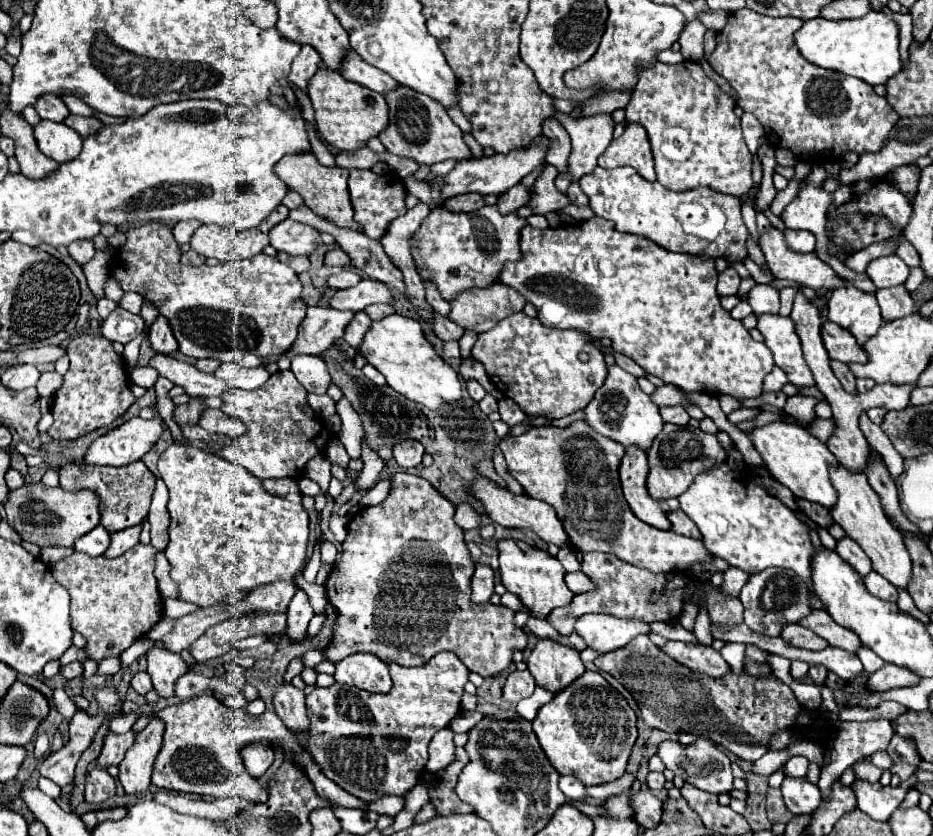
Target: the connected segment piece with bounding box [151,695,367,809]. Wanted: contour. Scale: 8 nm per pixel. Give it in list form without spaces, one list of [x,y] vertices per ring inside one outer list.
[[[199,695],[185,703],[161,709],[157,717],[165,723],[163,745],[159,755],[155,757],[151,779],[153,785],[159,789],[211,795],[215,799],[243,797],[261,803],[267,799],[267,793],[257,783],[257,779],[251,779],[245,773],[241,751],[253,741],[269,741],[269,743],[277,741],[277,749],[283,753],[283,761],[295,761],[295,765],[301,765],[303,773],[311,777],[311,783],[315,785],[319,797],[329,801],[331,807],[351,807],[351,809],[367,807],[367,803],[357,801],[357,797],[351,797],[351,793],[339,789],[331,779],[323,777],[317,763],[305,749],[299,747],[291,729],[283,725],[277,713],[265,711],[263,715],[251,715],[247,711],[229,709],[213,695]]]

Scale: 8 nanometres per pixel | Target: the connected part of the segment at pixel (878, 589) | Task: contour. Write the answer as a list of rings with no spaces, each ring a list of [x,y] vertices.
[[[871,571],[863,581],[865,581],[865,585],[867,585],[867,589],[869,589],[871,595],[875,595],[875,597],[879,597],[883,601],[897,601],[897,587],[891,585],[879,573]]]

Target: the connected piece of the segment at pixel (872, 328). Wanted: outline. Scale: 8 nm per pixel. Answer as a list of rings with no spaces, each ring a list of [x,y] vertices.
[[[851,285],[835,289],[829,299],[829,321],[847,329],[859,345],[863,345],[883,323],[875,295],[863,293]]]

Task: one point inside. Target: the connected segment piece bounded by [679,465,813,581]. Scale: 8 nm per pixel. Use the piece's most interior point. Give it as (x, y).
(745, 525)

